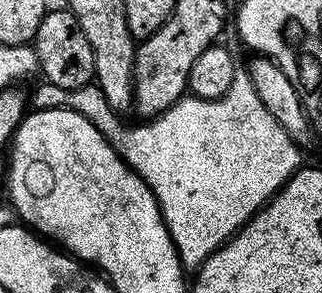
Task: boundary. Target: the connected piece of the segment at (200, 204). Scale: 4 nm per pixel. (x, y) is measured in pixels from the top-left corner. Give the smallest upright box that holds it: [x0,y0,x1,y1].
[29,69,301,268]

